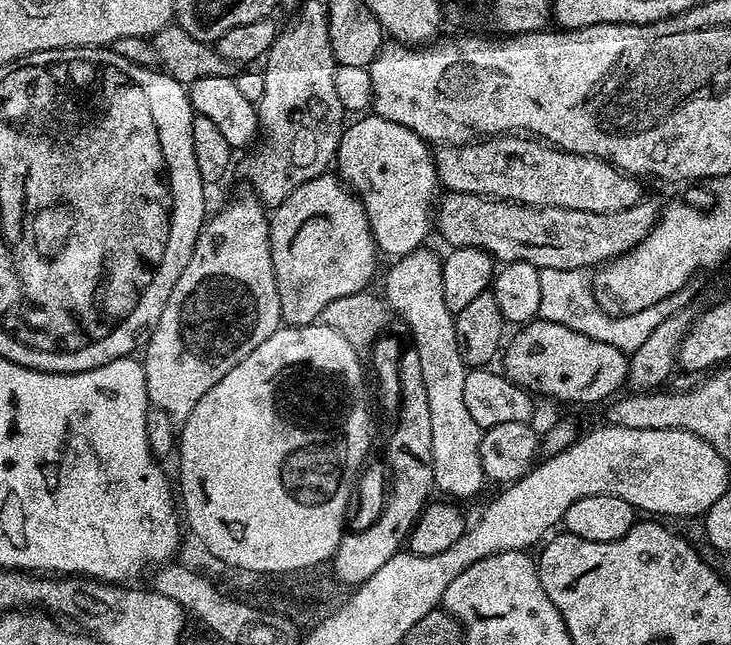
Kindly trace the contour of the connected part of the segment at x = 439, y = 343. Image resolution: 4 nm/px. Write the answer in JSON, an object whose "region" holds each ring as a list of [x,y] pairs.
{"region":[[[421,246],[415,252],[393,259],[392,269],[384,280],[383,299],[389,309],[396,312],[404,319],[408,332],[412,335],[411,347],[418,354],[422,362],[422,382],[426,382],[426,398],[430,401],[430,427],[432,435],[432,465],[434,466],[434,478],[436,488],[445,497],[472,496],[483,484],[486,484],[486,477],[482,470],[482,458],[480,457],[480,434],[482,429],[474,418],[470,418],[470,410],[466,410],[464,399],[464,388],[466,374],[469,369],[466,367],[462,354],[458,350],[458,338],[456,337],[456,318],[446,306],[446,298],[442,298],[442,270],[444,265],[441,257],[427,252],[427,247]]]}

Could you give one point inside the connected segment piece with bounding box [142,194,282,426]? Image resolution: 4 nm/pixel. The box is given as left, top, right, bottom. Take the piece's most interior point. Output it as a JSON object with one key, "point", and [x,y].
{"point":[226,303]}

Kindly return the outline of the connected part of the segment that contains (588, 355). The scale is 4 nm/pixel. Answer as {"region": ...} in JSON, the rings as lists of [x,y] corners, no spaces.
{"region":[[[539,318],[529,320],[517,332],[520,333],[513,340],[511,337],[503,349],[502,372],[519,388],[526,388],[537,397],[549,396],[568,404],[596,404],[615,397],[621,391],[619,388],[625,387],[628,356],[614,346],[586,338],[586,334],[578,334],[578,330],[570,330],[558,322]]]}

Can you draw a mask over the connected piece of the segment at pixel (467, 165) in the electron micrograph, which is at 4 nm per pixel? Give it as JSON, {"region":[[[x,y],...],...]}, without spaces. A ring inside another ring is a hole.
{"region":[[[501,134],[470,144],[445,144],[435,149],[434,159],[436,179],[449,192],[490,196],[493,200],[513,200],[515,204],[529,204],[535,208],[565,208],[606,214],[614,210],[626,210],[646,196],[640,185],[643,183],[637,177],[629,176],[613,164],[599,160],[596,156],[564,152],[561,148],[554,148],[547,142],[524,134]]]}

